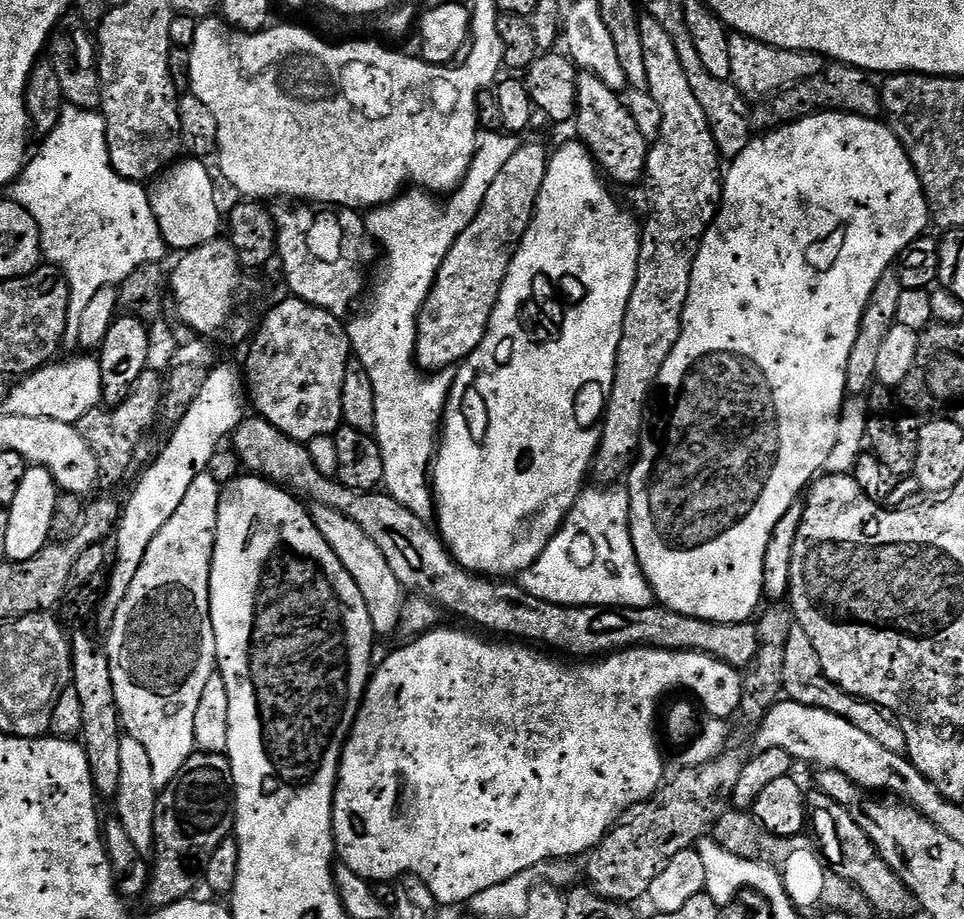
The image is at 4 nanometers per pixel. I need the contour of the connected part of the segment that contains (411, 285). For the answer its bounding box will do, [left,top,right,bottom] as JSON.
[347,131,521,521]

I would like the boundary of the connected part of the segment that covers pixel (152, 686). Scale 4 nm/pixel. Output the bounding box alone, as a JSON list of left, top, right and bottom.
[106,474,222,790]

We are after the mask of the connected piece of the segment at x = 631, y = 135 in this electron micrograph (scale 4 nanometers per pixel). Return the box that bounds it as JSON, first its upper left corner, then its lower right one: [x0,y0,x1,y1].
[575,71,650,184]

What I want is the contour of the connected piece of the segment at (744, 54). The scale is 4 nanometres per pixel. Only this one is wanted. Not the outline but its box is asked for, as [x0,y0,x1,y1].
[729,35,826,98]

